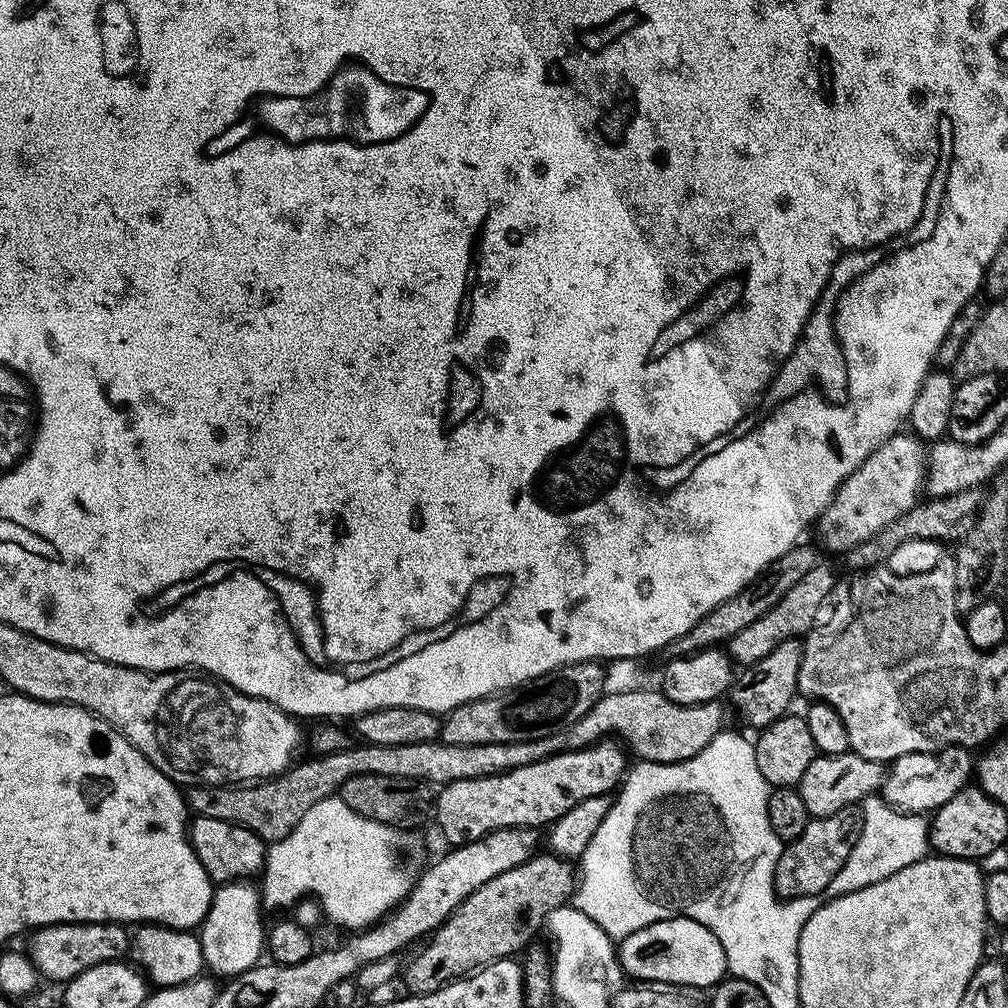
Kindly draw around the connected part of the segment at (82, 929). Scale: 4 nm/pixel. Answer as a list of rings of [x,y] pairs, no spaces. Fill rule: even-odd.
[[[120,922],[48,924],[44,928],[35,929],[31,936],[32,941],[26,947],[28,959],[43,979],[45,976],[48,980],[60,980],[59,982],[74,979],[82,974],[82,970],[90,970],[90,966],[124,960],[130,952],[130,932]]]

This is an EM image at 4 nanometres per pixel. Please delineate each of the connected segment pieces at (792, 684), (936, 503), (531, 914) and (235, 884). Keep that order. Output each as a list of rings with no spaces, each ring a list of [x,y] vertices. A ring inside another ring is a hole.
[[[787,640],[782,646],[770,650],[762,662],[751,664],[733,679],[730,689],[732,704],[750,727],[763,730],[791,709],[788,707],[792,704],[792,695],[795,697],[798,692],[798,666],[803,653],[804,645],[800,640]]]
[[[980,488],[962,490],[958,494],[949,496],[934,496],[921,499],[913,508],[906,510],[890,526],[882,526],[878,534],[866,538],[858,546],[854,546],[850,551],[843,553],[839,557],[840,568],[844,572],[856,572],[852,574],[863,574],[869,568],[879,568],[887,565],[890,554],[902,546],[902,542],[911,540],[938,540],[941,542],[959,542],[964,539],[970,530],[974,530],[974,522],[980,513],[980,507],[984,504],[985,493]]]
[[[537,854],[522,862],[522,866],[514,866],[514,870],[506,870],[506,874],[498,874],[498,878],[490,878],[486,886],[478,886],[474,894],[465,898],[457,908],[436,927],[423,941],[424,949],[405,963],[402,968],[402,981],[409,993],[421,996],[438,990],[443,984],[451,984],[462,976],[469,975],[479,969],[493,964],[496,960],[506,960],[515,957],[515,952],[523,953],[524,944],[533,943],[532,935],[545,927],[548,915],[556,908],[563,908],[569,903],[574,889],[578,884],[578,876],[573,865],[562,856]]]
[[[234,880],[231,884],[219,885],[212,893],[210,910],[203,924],[199,925],[198,935],[205,969],[213,977],[231,978],[261,963],[266,948],[265,913],[262,911],[261,889],[252,884],[255,883]]]

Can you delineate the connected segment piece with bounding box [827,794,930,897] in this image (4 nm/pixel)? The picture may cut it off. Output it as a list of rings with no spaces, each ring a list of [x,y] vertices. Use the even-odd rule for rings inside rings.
[[[880,794],[865,798],[862,802],[862,811],[864,825],[860,837],[850,858],[846,858],[846,866],[842,866],[838,874],[834,874],[827,890],[829,897],[850,894],[874,882],[882,882],[882,878],[890,878],[890,874],[898,874],[898,870],[906,870],[906,866],[929,855],[929,821],[923,815],[915,812],[899,812],[896,808],[890,807]]]

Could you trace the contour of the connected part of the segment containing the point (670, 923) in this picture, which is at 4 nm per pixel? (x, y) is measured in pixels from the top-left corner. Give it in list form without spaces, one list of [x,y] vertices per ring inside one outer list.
[[[685,916],[660,920],[619,941],[618,959],[625,977],[636,982],[657,980],[667,984],[682,984],[693,990],[711,989],[725,979],[728,972],[722,942],[714,938],[706,926]]]

